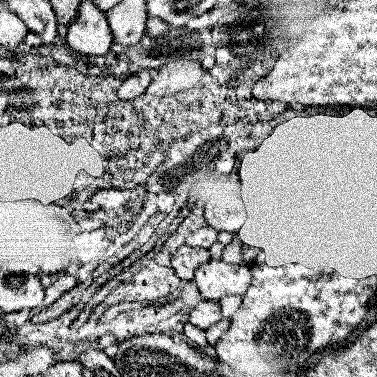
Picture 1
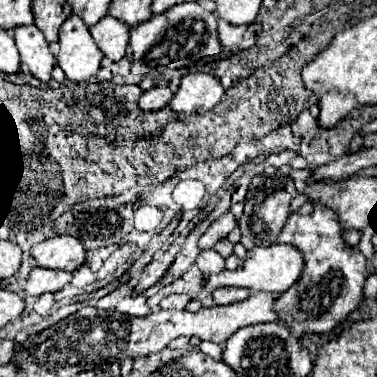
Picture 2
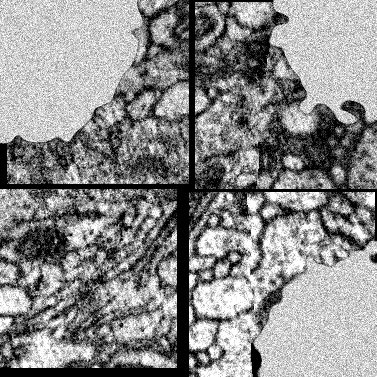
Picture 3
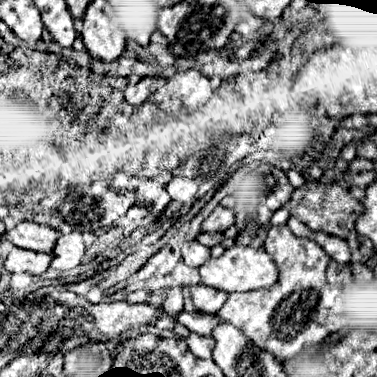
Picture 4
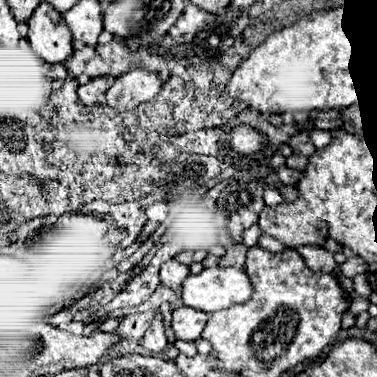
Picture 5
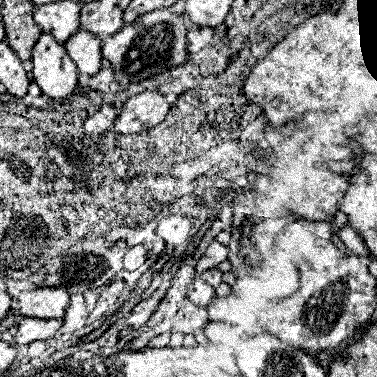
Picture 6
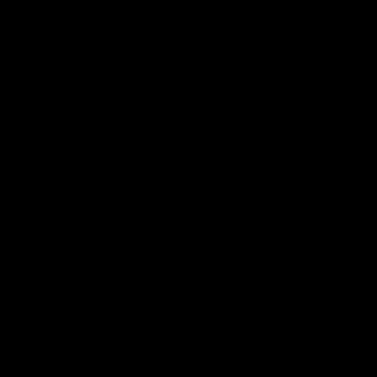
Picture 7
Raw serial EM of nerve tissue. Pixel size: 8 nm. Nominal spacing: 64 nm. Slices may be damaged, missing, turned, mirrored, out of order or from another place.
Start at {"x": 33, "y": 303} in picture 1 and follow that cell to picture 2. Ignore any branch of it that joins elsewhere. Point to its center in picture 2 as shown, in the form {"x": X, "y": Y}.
{"x": 40, "y": 281}

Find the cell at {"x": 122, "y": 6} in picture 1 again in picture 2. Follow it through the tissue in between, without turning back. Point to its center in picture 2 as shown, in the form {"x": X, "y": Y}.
{"x": 112, "y": 37}

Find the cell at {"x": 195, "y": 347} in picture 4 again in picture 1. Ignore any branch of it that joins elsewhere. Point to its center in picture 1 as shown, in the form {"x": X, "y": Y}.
{"x": 308, "y": 290}

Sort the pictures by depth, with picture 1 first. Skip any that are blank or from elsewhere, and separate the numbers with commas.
1, 3, 5, 4, 6, 2

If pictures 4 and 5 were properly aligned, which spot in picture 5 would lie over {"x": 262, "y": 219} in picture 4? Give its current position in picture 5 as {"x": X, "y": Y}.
{"x": 240, "y": 237}

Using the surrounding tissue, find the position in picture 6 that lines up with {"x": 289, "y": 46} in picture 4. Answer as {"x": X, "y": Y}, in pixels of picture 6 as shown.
{"x": 237, "y": 46}

